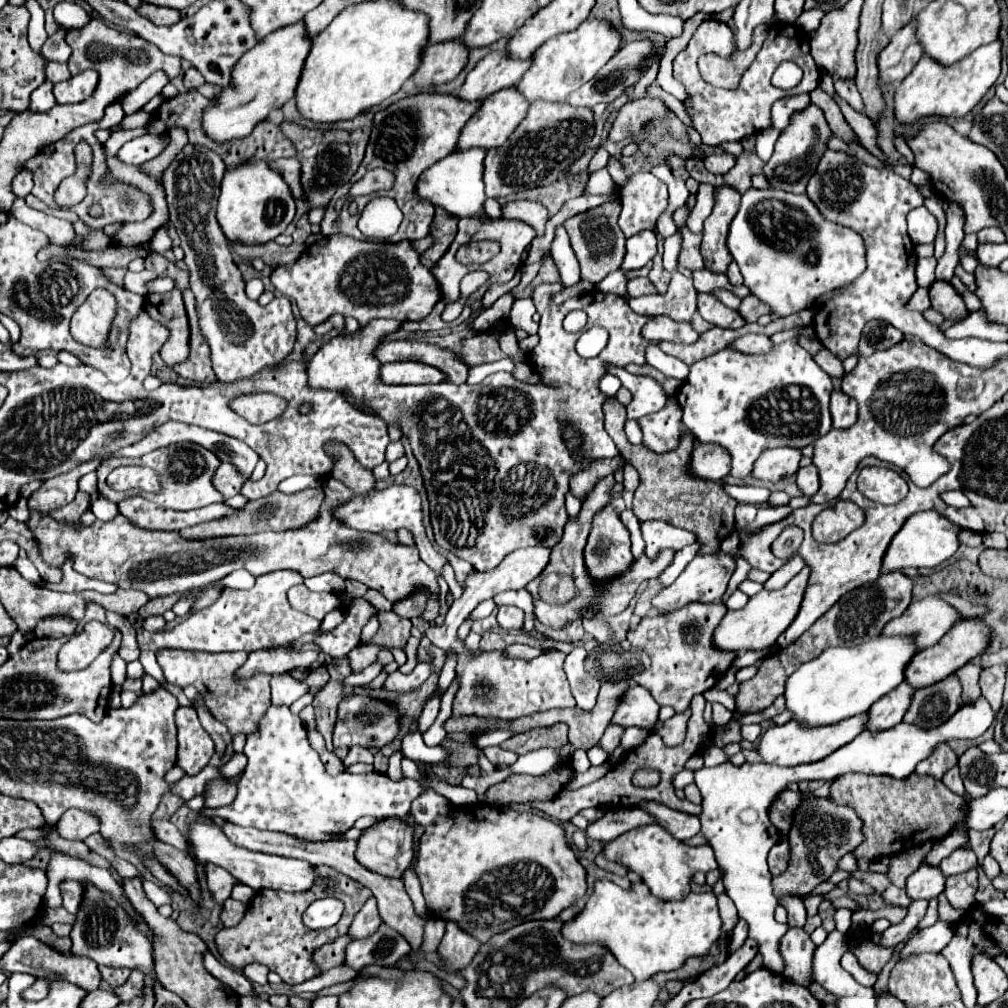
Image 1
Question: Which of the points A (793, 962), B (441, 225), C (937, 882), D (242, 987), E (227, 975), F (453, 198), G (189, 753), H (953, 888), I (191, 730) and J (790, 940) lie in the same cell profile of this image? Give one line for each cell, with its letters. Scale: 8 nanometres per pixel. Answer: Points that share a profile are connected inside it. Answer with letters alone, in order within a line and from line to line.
A J
B
C
D E
F
G I
H

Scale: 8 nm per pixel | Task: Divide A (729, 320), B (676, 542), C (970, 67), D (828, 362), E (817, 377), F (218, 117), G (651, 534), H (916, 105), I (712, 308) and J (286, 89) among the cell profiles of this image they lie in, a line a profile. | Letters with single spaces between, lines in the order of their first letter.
A I
B G
C H
D
E
F J

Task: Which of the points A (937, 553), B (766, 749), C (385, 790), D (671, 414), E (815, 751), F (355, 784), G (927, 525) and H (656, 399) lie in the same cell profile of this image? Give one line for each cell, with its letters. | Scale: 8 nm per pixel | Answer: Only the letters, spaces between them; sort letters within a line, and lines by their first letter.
A G
B E
C F
D
H

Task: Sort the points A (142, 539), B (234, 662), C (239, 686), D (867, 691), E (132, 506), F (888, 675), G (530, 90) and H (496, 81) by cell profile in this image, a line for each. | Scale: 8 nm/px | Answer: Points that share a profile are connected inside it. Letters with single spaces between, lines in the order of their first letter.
A
B C
D F
E
G
H

